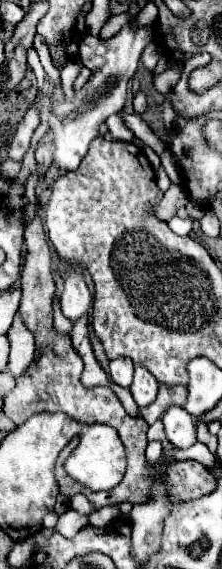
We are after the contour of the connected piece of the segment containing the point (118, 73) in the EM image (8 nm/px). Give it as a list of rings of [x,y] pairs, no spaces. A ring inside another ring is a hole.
[[[130,23],[122,27],[122,31],[108,41],[102,41],[92,35],[82,37],[82,41],[78,43],[80,59],[92,71],[92,75],[90,75],[90,81],[80,91],[76,91],[76,97],[72,101],[62,101],[54,105],[50,113],[48,125],[50,125],[50,131],[54,133],[54,147],[56,147],[54,165],[56,167],[64,171],[78,167],[88,151],[90,141],[98,137],[100,123],[104,123],[110,115],[118,113],[124,107],[128,79],[134,75],[140,63],[140,55],[150,41],[152,41],[150,27],[132,29]]]

